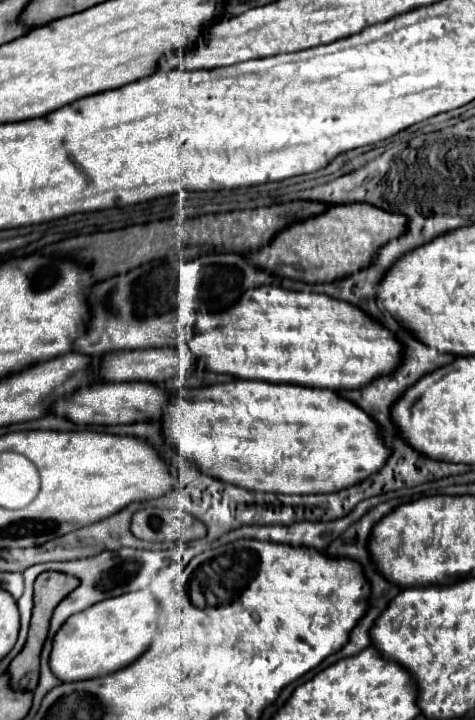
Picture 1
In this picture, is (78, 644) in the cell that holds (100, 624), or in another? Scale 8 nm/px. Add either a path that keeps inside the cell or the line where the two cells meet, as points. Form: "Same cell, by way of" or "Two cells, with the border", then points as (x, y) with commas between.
Same cell, by way of (96, 641)

